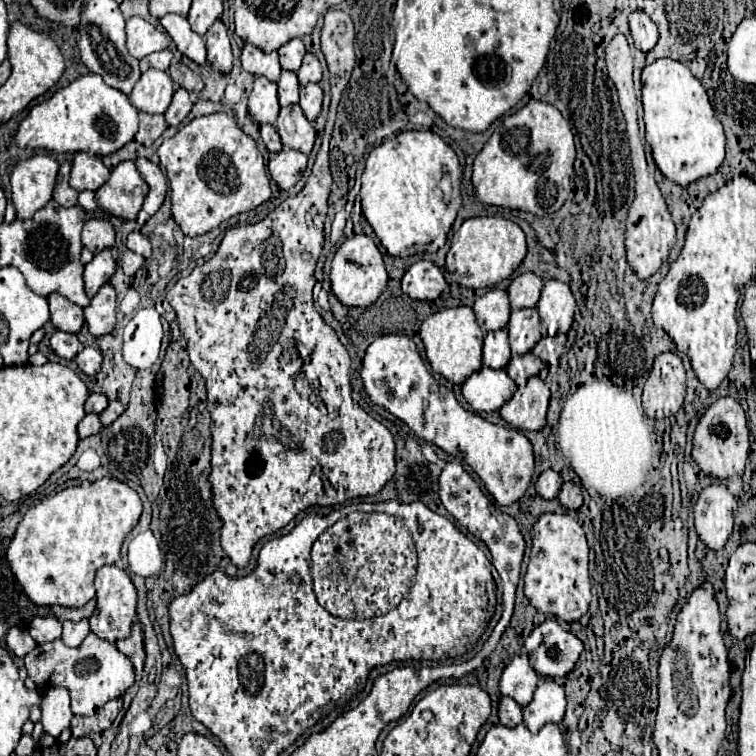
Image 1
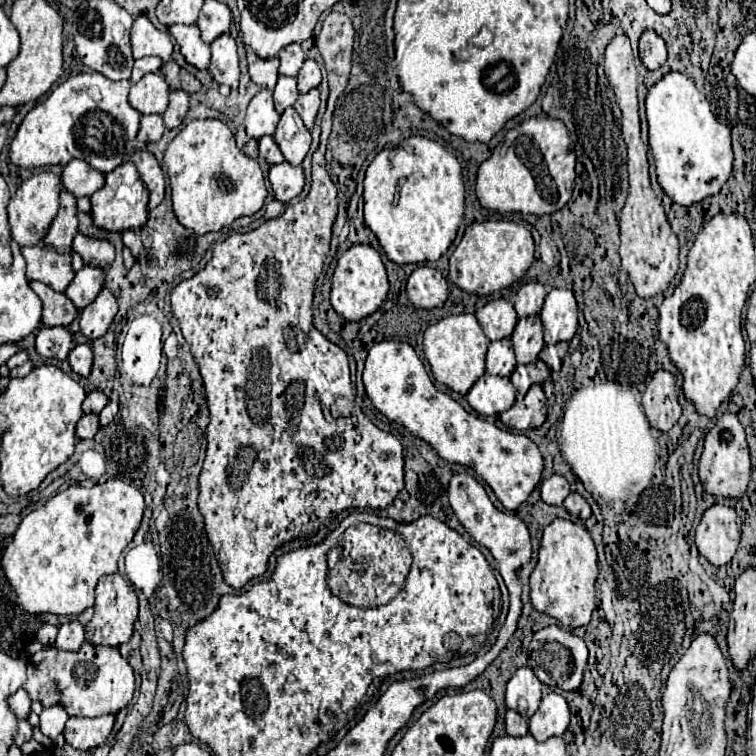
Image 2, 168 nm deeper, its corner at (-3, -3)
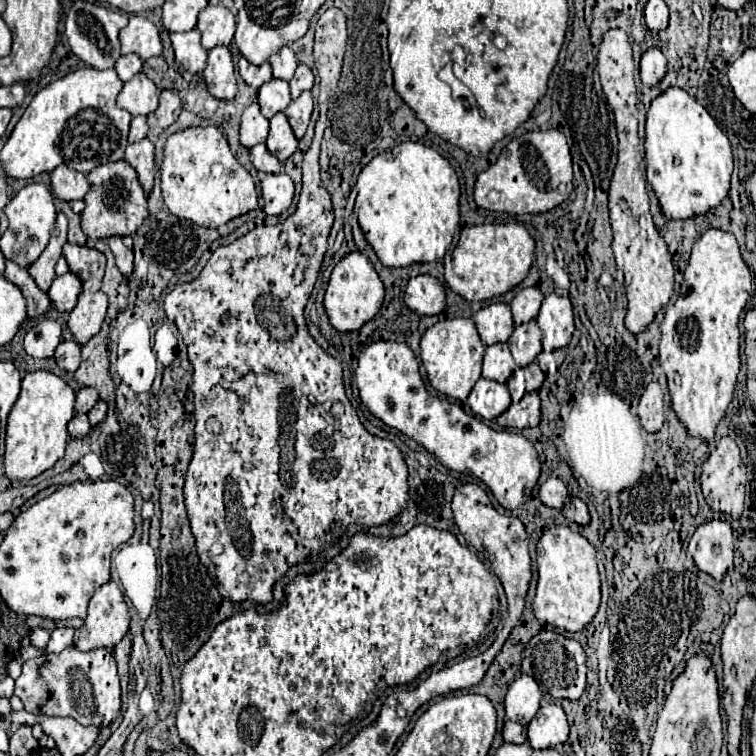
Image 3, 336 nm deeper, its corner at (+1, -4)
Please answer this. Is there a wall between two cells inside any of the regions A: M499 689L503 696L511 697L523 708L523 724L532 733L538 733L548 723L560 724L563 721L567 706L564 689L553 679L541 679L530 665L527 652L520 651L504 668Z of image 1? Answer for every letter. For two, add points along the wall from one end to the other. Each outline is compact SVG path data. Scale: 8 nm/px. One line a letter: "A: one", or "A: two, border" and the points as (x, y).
A: two, border (540, 678), (531, 700), (523, 708)

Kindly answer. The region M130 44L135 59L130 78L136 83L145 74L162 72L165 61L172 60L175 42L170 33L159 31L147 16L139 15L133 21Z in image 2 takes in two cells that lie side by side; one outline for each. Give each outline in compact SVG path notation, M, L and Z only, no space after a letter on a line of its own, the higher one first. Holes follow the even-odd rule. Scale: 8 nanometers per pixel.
M139 15L133 21L130 44L135 60L153 56L169 61L172 60L175 42L170 33L159 31L147 16Z
M153 56L135 60L132 74L130 74L131 82L139 82L139 80L141 80L145 74L162 72L162 66L164 66L164 64L165 61L163 61L162 58Z

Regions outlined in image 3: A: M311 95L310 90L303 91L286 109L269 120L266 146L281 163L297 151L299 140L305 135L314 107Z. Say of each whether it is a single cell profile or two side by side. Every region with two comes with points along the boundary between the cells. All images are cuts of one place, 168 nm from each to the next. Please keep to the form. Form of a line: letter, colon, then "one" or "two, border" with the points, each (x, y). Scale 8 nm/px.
A: two, border (282, 111), (294, 136), (298, 140)

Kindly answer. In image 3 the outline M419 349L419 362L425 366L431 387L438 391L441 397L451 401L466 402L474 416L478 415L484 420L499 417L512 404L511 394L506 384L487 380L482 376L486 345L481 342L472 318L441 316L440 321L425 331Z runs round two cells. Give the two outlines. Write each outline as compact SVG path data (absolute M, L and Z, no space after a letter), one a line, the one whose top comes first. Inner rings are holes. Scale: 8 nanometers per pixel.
M441 316L440 321L425 331L419 349L419 362L425 366L431 387L438 391L441 397L466 402L473 386L482 377L482 362L486 350L472 318Z
M484 379L477 380L466 405L470 407L474 416L478 415L484 420L493 420L503 414L512 404L508 386L497 381Z

